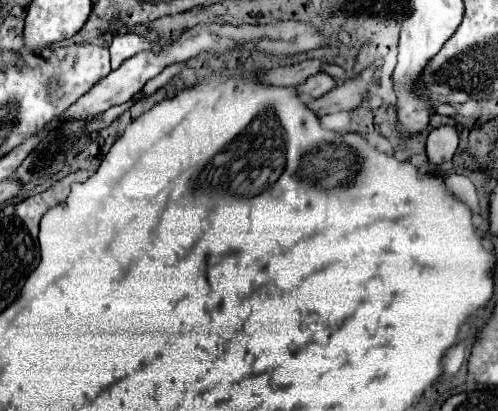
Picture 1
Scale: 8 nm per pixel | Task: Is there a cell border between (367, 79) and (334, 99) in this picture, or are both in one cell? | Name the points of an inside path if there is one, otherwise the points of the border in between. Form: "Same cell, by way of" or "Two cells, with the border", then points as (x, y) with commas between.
Same cell, by way of (351, 91)

